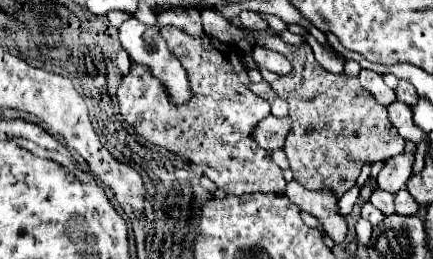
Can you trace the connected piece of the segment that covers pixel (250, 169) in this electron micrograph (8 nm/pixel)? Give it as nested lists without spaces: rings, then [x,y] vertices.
[[[172,25],[162,27],[160,33],[168,49],[186,69],[190,89],[194,89],[194,101],[188,101],[182,107],[170,105],[170,97],[166,97],[166,89],[162,89],[158,77],[154,77],[146,65],[138,65],[134,61],[116,91],[120,113],[126,123],[132,125],[146,141],[180,155],[192,165],[202,167],[204,175],[228,195],[284,193],[286,179],[282,169],[252,137],[258,121],[270,115],[270,105],[264,97],[250,93],[252,81],[246,65],[242,63],[240,49],[206,33],[198,37],[188,35]]]

